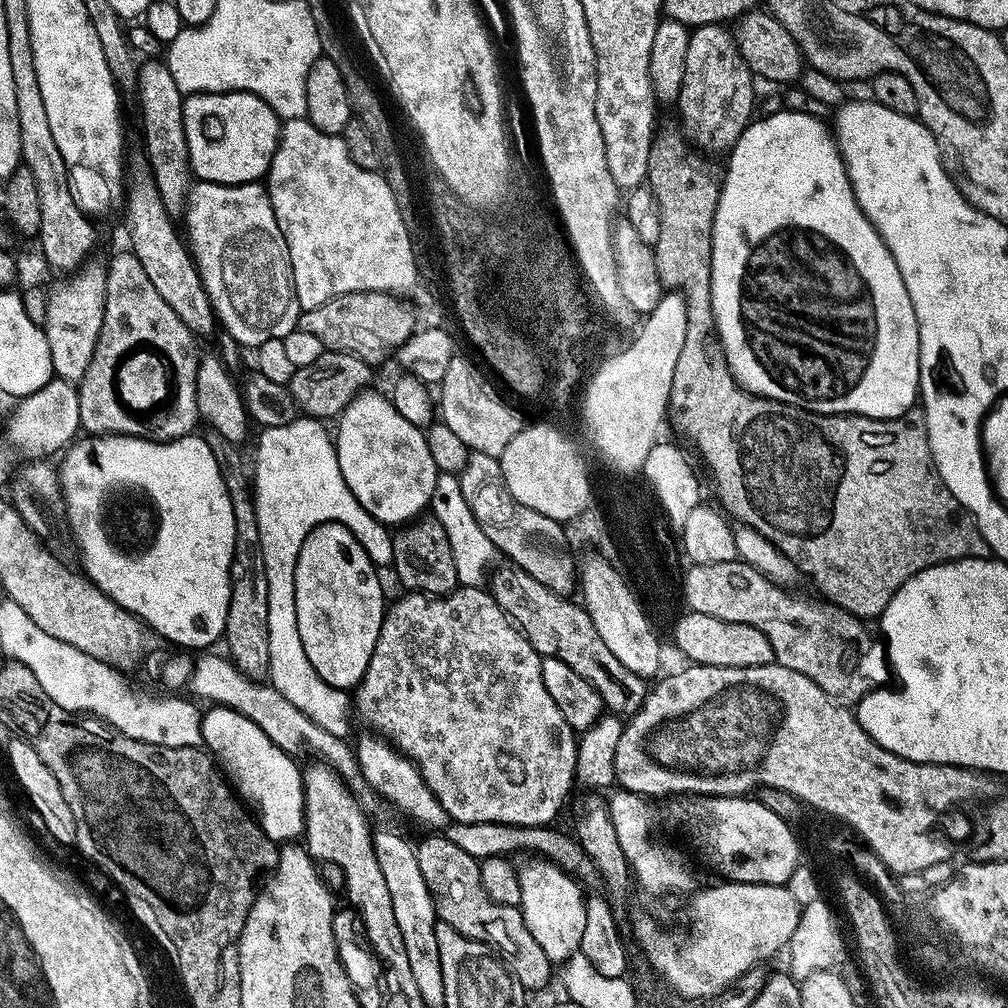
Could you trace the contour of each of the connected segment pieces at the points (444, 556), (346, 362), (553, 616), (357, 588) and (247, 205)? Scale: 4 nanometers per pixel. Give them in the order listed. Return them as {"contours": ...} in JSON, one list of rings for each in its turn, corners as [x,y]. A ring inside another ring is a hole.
{"contours":[[[[431,514],[421,515],[393,535],[391,567],[396,568],[396,576],[405,584],[408,592],[447,596],[449,592],[456,591],[460,584],[458,570],[454,566],[454,550],[450,550],[450,538],[446,538],[442,522]]],[[[324,351],[317,361],[310,366],[296,369],[288,385],[289,392],[294,398],[297,409],[311,419],[327,420],[337,417],[344,411],[356,395],[365,391],[374,378],[373,365],[349,353]]],[[[512,566],[507,567],[497,567],[491,573],[490,591],[500,609],[520,629],[530,646],[534,646],[534,650],[542,658],[549,656],[558,658],[558,662],[566,662],[566,666],[570,666],[574,674],[590,682],[590,686],[594,686],[594,690],[598,690],[598,694],[604,699],[605,709],[609,713],[624,718],[633,716],[644,705],[644,698],[650,691],[649,685],[644,685],[647,684],[645,677],[634,674],[634,670],[626,670],[626,666],[622,666],[622,662],[618,662],[618,658],[610,654],[610,649],[606,647],[606,642],[602,642],[590,614],[577,601],[575,604],[568,600],[572,598],[565,598],[561,593],[542,586],[542,582],[538,582],[538,578],[530,574]]],[[[322,523],[314,529],[299,551],[295,563],[295,610],[297,611],[298,636],[305,647],[306,658],[326,684],[338,690],[355,689],[365,676],[366,666],[373,656],[378,634],[388,609],[384,588],[377,574],[377,565],[366,554],[363,541],[357,539],[341,523]]],[[[200,180],[193,183],[188,190],[188,202],[186,205],[186,221],[188,220],[188,236],[190,252],[194,257],[197,271],[200,272],[200,282],[204,287],[208,300],[212,303],[219,325],[223,331],[229,332],[245,349],[254,350],[262,342],[271,340],[283,340],[286,334],[290,334],[297,327],[302,311],[296,291],[294,290],[294,270],[290,262],[290,250],[286,246],[286,238],[278,226],[278,218],[274,214],[274,206],[268,197],[268,189],[263,183],[253,182],[250,184],[215,184],[209,180]]]]}

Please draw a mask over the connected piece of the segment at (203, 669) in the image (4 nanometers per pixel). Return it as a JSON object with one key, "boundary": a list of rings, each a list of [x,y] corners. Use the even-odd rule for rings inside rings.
{"boundary":[[[204,652],[197,655],[200,657],[193,661],[189,689],[192,688],[196,695],[210,700],[209,703],[233,709],[244,717],[249,717],[276,746],[288,755],[298,756],[304,746],[310,746],[311,750],[319,755],[317,756],[319,759],[329,763],[339,773],[341,779],[348,782],[365,813],[375,817],[374,815],[380,816],[389,812],[389,805],[384,803],[366,784],[360,772],[355,751],[345,739],[338,738],[314,724],[271,684],[249,679],[235,667],[230,659],[214,653]]]}

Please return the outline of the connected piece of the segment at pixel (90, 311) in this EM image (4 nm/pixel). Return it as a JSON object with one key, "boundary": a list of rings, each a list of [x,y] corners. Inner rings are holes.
{"boundary":[[[92,258],[79,270],[61,279],[64,280],[61,284],[47,289],[48,305],[42,327],[50,346],[52,371],[63,380],[78,382],[86,374],[86,366],[90,366],[90,358],[102,330],[107,277],[105,261]]]}

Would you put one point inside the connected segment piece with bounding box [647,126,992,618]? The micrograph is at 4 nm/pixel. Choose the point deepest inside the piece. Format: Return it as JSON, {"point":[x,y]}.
{"point":[856,503]}

